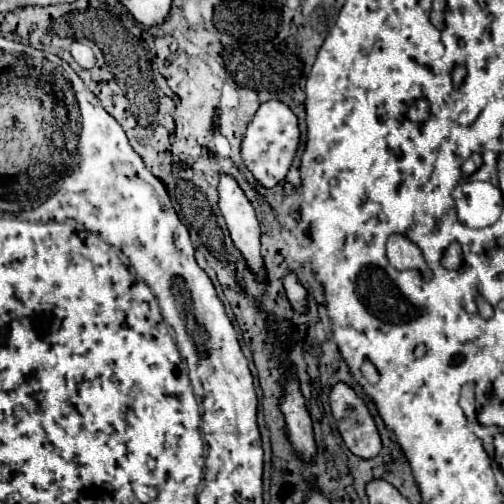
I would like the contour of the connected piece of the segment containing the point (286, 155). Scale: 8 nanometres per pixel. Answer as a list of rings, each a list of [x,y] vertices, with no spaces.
[[[265,101],[261,103],[261,107],[257,109],[255,117],[247,127],[245,139],[241,143],[241,157],[245,167],[253,173],[257,185],[271,189],[285,179],[297,147],[299,147],[299,127],[295,113],[281,101]]]

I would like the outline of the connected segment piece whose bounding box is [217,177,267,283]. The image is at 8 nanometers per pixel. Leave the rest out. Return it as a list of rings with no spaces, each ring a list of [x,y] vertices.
[[[219,177],[219,209],[227,221],[229,235],[245,259],[247,269],[255,275],[257,283],[267,283],[267,269],[261,257],[261,229],[249,199],[233,177]]]

